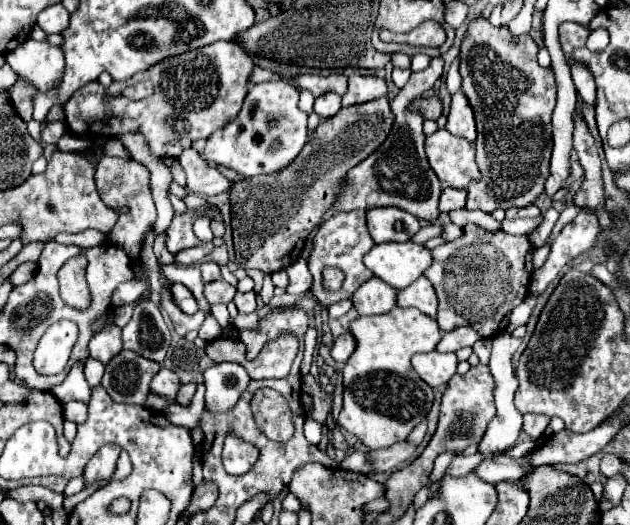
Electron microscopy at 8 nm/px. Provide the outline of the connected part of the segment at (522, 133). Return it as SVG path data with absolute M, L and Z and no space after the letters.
M477 16L461 42L461 64L459 74L463 78L461 90L471 100L471 106L475 108L475 120L477 120L477 164L481 170L481 178L471 182L467 188L467 208L469 210L483 210L491 214L497 208L525 208L545 192L545 180L549 176L549 160L553 150L551 140L551 114L555 108L557 98L557 84L553 68L543 68L537 62L537 44L529 34L519 36L519 42L509 30L495 28L489 24L487 18Z

